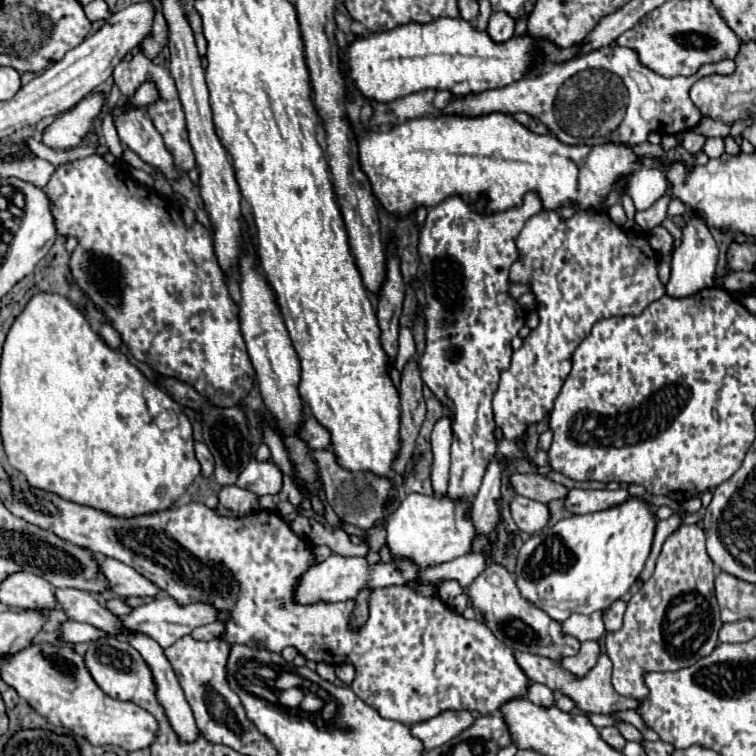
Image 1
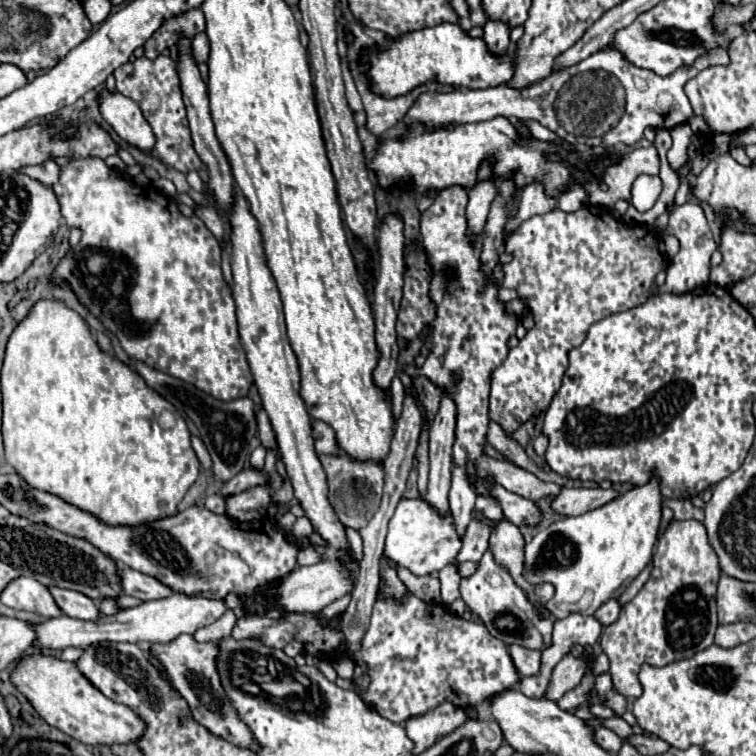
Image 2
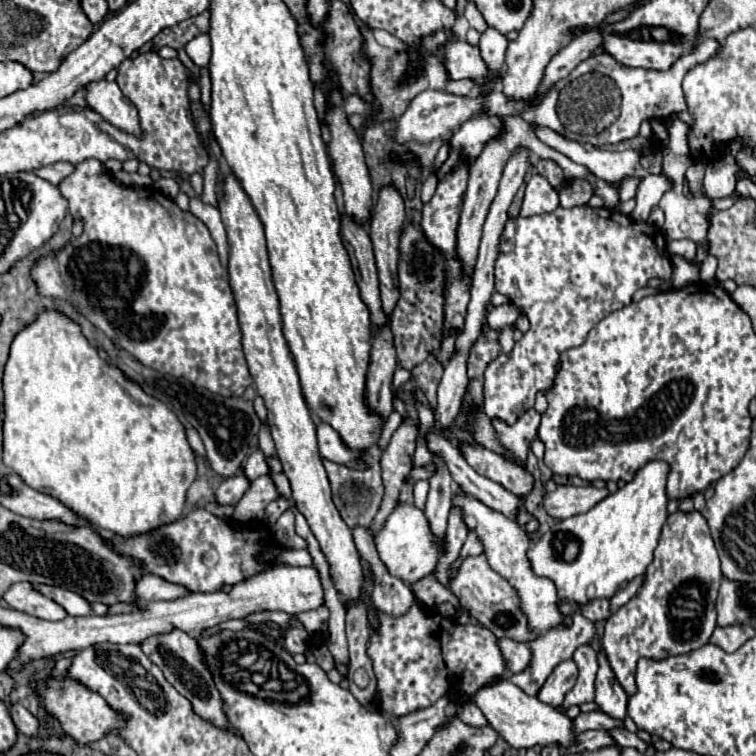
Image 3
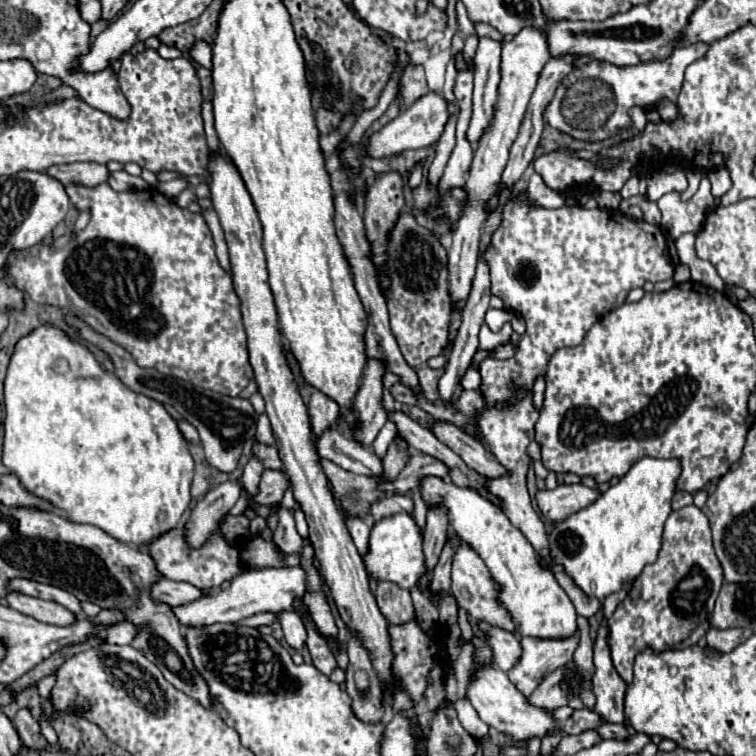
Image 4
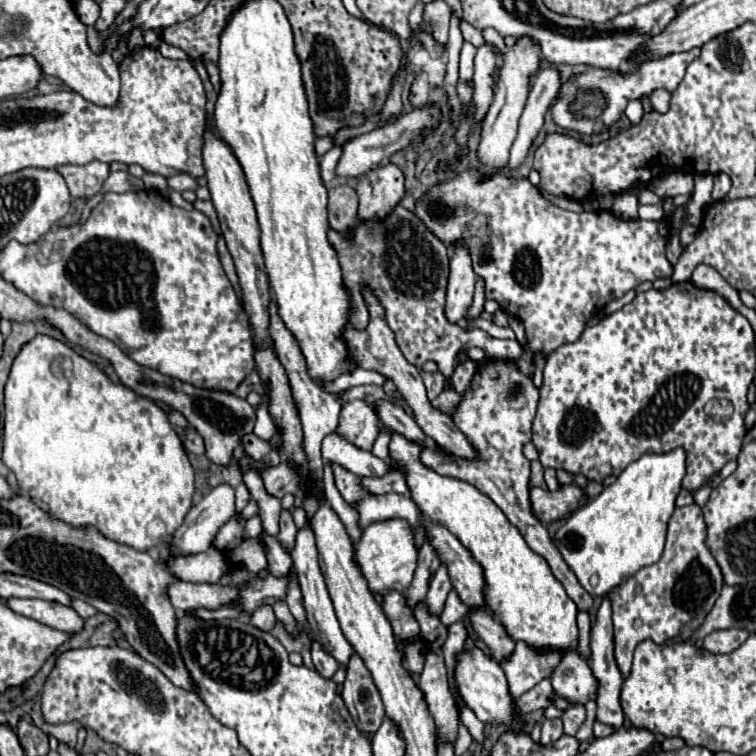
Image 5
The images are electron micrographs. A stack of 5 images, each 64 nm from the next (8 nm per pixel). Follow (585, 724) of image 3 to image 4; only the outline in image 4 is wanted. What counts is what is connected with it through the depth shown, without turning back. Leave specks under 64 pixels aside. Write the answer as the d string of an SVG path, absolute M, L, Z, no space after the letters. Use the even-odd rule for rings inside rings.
M582 708L582 710L574 710L574 714L564 722L564 732L567 735L578 735L588 729L596 729L600 724L602 720L596 712Z

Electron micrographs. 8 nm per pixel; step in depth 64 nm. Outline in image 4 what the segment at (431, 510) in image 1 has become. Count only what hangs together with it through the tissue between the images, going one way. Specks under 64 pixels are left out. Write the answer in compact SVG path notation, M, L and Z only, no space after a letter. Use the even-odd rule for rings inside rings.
M394 514L376 522L370 530L370 550L362 556L368 576L376 582L394 582L396 586L410 590L424 574L424 552L422 534L410 514Z

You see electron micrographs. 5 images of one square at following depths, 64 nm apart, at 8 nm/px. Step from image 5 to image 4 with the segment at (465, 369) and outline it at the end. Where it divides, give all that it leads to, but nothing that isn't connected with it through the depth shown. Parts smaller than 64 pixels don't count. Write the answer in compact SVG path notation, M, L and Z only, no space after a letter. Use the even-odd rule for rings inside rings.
M468 366L466 374L462 376L462 388L464 388L464 390L478 390L480 382L482 382L482 378L478 378L476 366Z

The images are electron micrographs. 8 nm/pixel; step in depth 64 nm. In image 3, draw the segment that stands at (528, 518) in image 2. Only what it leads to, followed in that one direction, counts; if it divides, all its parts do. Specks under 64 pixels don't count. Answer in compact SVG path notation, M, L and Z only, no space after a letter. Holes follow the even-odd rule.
M428 432L426 446L428 446L430 454L442 454L442 460L446 462L446 468L450 470L452 480L464 492L476 496L486 506L490 506L514 520L514 516L520 508L520 498L516 494L508 492L504 486L498 486L496 482L480 476L474 468L470 468L468 462L464 460L464 456L458 452L458 448L452 446L452 442L448 438L442 438L442 434Z

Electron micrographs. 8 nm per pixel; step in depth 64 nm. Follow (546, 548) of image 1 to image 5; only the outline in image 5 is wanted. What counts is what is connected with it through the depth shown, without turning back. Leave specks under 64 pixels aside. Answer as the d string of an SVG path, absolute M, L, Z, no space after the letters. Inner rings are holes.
M682 448L666 454L644 454L640 460L626 466L614 484L606 486L594 500L576 510L554 536L554 544L570 570L578 576L578 582L592 596L606 596L612 588L620 586L626 578L634 576L640 568L656 564L664 552L666 526L674 512L674 502L682 490L682 478L686 476L686 452Z

